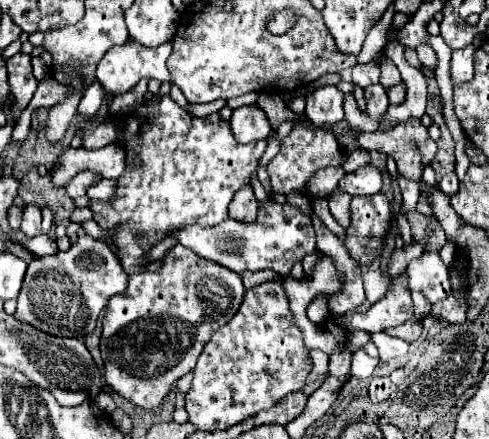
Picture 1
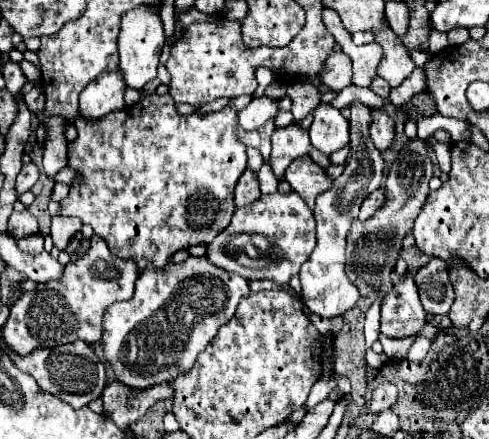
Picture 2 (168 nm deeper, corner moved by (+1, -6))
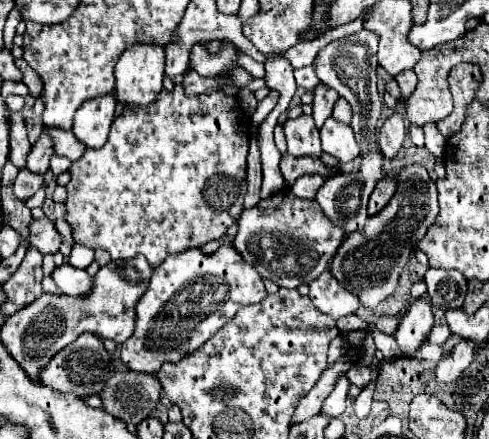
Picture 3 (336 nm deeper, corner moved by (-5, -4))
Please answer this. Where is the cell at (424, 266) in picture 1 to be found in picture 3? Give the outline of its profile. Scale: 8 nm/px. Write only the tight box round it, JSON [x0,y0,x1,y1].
[424,268,468,310]

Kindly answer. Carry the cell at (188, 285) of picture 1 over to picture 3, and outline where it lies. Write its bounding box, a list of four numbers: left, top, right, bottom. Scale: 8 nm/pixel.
[120,246,266,374]

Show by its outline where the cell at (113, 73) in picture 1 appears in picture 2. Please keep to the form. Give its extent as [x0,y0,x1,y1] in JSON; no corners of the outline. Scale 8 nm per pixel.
[80,70,128,118]

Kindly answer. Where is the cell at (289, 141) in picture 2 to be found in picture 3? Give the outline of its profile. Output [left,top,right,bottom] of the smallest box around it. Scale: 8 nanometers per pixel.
[284,116,322,156]

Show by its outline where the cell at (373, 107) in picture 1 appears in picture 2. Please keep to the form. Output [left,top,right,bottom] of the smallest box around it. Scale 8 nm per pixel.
[370,108,394,150]

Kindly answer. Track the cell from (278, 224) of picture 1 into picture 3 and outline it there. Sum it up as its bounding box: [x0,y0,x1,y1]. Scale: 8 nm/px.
[234,188,346,288]

